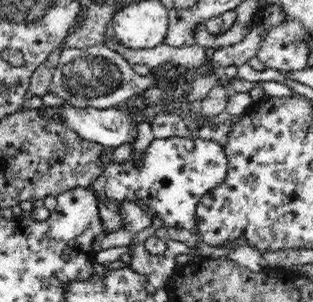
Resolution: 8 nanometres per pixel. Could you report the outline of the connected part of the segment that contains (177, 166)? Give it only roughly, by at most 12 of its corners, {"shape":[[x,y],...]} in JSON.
{"shape":[[202,137],[152,141],[138,168],[110,164],[105,201],[144,201],[170,228],[195,228],[200,197],[228,171]]}

